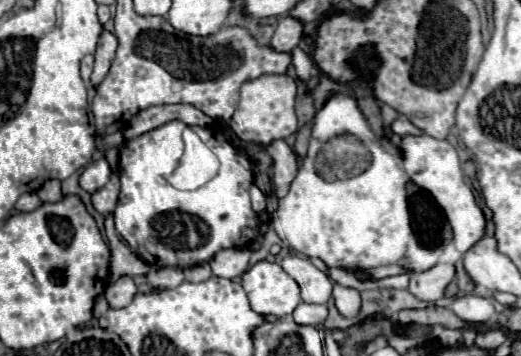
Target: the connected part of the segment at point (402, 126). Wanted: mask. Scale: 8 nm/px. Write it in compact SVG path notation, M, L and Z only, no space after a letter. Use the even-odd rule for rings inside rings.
M403 116L393 122L391 130L393 130L395 134L399 134L399 136L421 136L421 134L423 134L423 130L419 130L409 118L403 118Z

